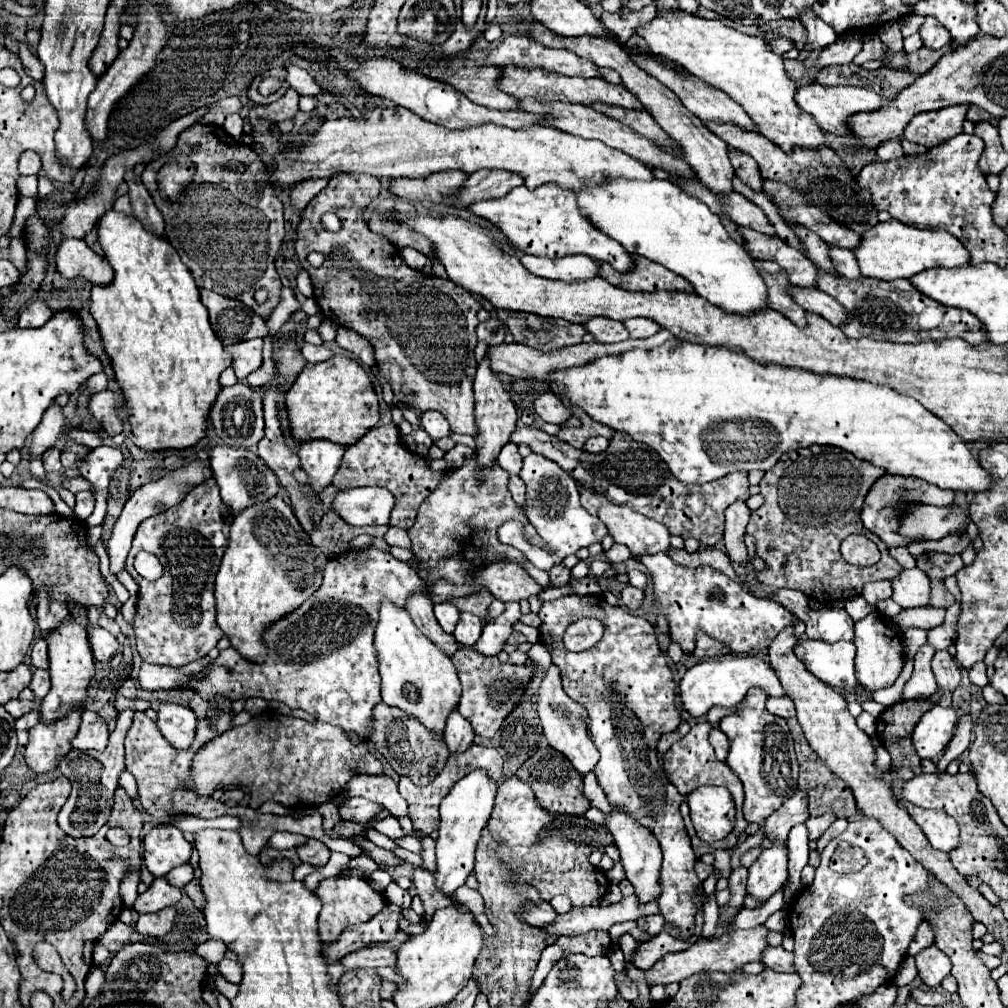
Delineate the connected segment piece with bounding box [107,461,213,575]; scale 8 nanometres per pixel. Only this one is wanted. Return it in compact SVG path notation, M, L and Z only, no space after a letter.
M191 461L191 463L187 463L187 465L179 467L179 469L169 471L167 475L163 475L163 477L159 477L155 481L149 481L149 483L137 487L135 493L127 499L127 503L123 507L123 513L117 519L117 523L113 527L113 533L111 533L109 541L107 541L107 553L109 553L109 559L111 559L111 573L117 575L119 571L125 569L125 559L129 555L131 541L133 541L135 531L137 531L141 521L175 507L187 495L187 491L191 491L193 487L197 487L199 483L203 483L203 481L207 481L211 477L213 477L213 471L211 471L209 465L205 465L203 461Z

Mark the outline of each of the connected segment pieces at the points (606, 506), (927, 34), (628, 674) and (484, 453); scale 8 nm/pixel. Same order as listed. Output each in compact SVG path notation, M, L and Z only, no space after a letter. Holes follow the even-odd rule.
M581 489L581 505L591 513L591 515L597 515L609 529L609 535L615 539L615 543L621 543L621 545L627 545L633 559L639 559L643 555L655 555L655 553L667 553L671 549L671 535L669 535L669 529L655 521L655 519L649 519L625 505L615 505L615 503L609 503L607 497L603 497L601 493L595 493L595 491L589 491L589 489Z
M925 17L925 23L919 29L919 35L923 39L923 45L929 49L941 49L943 45L951 43L951 35L947 33L947 29L931 17Z
M563 595L555 601L543 603L539 609L539 617L543 621L539 627L539 643L547 647L547 651L553 657L553 663L559 667L565 693L571 699L577 699L577 703L587 709L587 715L591 721L589 733L591 733L591 739L601 753L601 759L593 769L597 775L597 781L599 781L601 789L605 791L611 805L623 807L623 811L631 811L639 819L639 823L645 825L647 829L651 829L651 833L661 843L663 865L661 865L661 879L659 879L659 885L661 885L659 909L661 909L661 915L665 917L667 923L679 927L683 937L689 937L689 935L693 935L693 917L705 899L695 895L701 881L697 879L697 875L693 871L695 855L693 855L691 841L689 841L689 835L685 831L685 825L683 825L683 819L679 813L679 805L683 801L683 795L679 795L675 785L669 783L669 779L665 777L665 771L657 759L657 741L663 733L677 729L677 725L681 723L681 711L677 707L675 681L673 681L671 669L667 665L667 657L663 655L663 651L657 645L655 627L645 617L631 615L627 609L621 609L621 607L611 607L609 603L605 603L605 599L601 595L585 595L585 597ZM581 617L599 619L605 625L605 635L591 649L581 651L581 653L573 653L573 651L565 649L563 633L573 621L577 621Z
M485 355L477 367L473 391L475 391L475 419L477 419L477 427L479 427L479 435L475 437L477 459L479 459L479 465L489 467L497 459L501 447L505 443L509 443L509 435L515 431L515 425L517 425L517 411L515 411L515 403L511 401L509 387L507 387L507 383L503 383L497 377L497 373L491 371L489 355Z

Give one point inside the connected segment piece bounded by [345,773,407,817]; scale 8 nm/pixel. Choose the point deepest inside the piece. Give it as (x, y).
(382, 789)

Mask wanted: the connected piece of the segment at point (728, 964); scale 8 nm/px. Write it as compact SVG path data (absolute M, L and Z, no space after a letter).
M765 925L753 927L753 929L735 929L731 933L725 933L719 939L711 939L711 941L697 941L695 945L691 945L685 951L679 953L669 953L665 957L661 957L649 971L645 971L649 985L667 985L667 983L679 983L695 973L701 971L723 971L723 973L735 973L741 971L743 965L751 963L751 961L759 961L763 951L767 949L767 933L769 929Z

